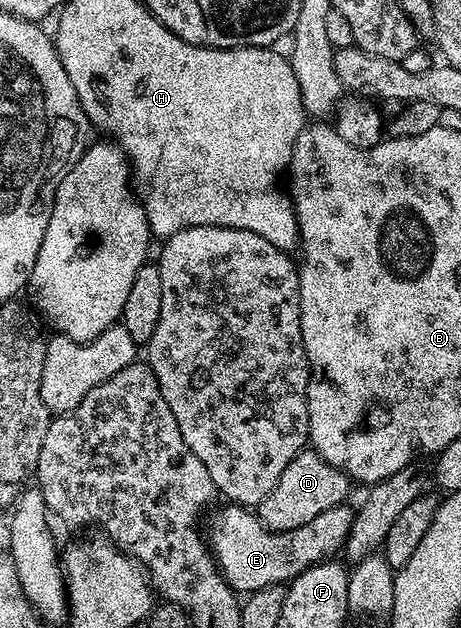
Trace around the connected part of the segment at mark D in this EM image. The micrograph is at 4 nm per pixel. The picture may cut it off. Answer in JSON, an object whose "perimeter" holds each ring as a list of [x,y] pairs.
{"perimeter":[[[306,449],[299,452],[291,465],[287,465],[287,469],[283,469],[279,485],[275,485],[271,493],[267,493],[267,497],[257,504],[255,511],[272,531],[299,529],[299,525],[307,525],[307,521],[319,517],[319,513],[327,513],[327,509],[342,506],[348,500],[345,498],[349,495],[349,486],[349,476],[323,461],[317,451]]]}

